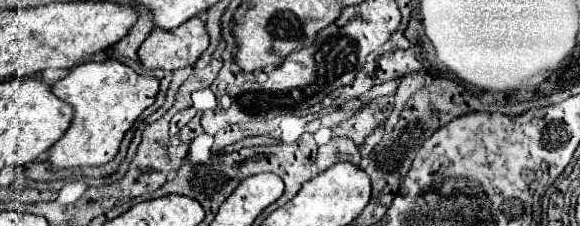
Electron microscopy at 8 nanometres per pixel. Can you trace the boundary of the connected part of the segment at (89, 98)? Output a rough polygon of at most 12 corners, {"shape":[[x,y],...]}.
{"shape":[[115,58],[51,86],[73,106],[53,168],[103,166],[159,80]]}

